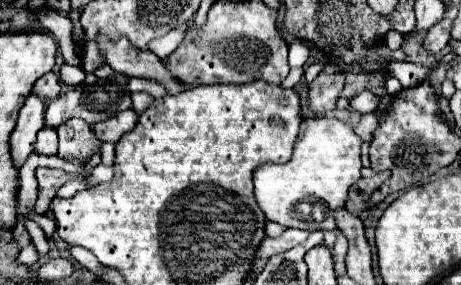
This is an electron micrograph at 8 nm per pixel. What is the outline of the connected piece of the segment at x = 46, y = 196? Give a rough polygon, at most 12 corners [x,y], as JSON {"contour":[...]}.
{"contour":[[59,169],[35,171],[39,197],[35,213],[47,213],[57,189],[73,177]]}

